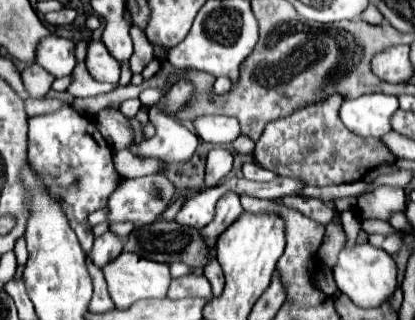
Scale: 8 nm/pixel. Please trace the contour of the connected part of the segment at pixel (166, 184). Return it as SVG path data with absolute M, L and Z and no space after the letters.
M163 175L127 179L115 189L115 193L109 195L107 223L153 223L171 203L173 191L173 183Z

